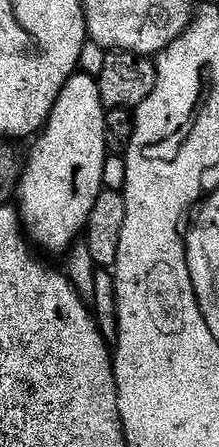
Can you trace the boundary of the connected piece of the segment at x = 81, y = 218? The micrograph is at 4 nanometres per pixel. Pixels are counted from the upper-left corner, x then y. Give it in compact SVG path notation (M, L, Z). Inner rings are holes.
M74 72L70 75L70 79L66 79L66 83L62 83L62 91L58 91L58 99L54 99L54 107L50 111L48 120L44 123L44 128L40 130L38 136L31 142L32 150L29 151L28 157L26 153L26 160L23 162L20 170L20 183L18 186L18 201L20 197L20 205L18 204L18 212L20 220L22 222L22 228L29 238L41 250L49 249L52 253L63 254L67 250L68 246L73 244L85 232L88 216L90 215L92 208L94 207L94 201L98 199L100 190L105 184L104 181L104 157L106 158L106 150L104 147L104 110L105 106L102 103L102 99L98 95L98 83L94 77L91 77L88 73Z

